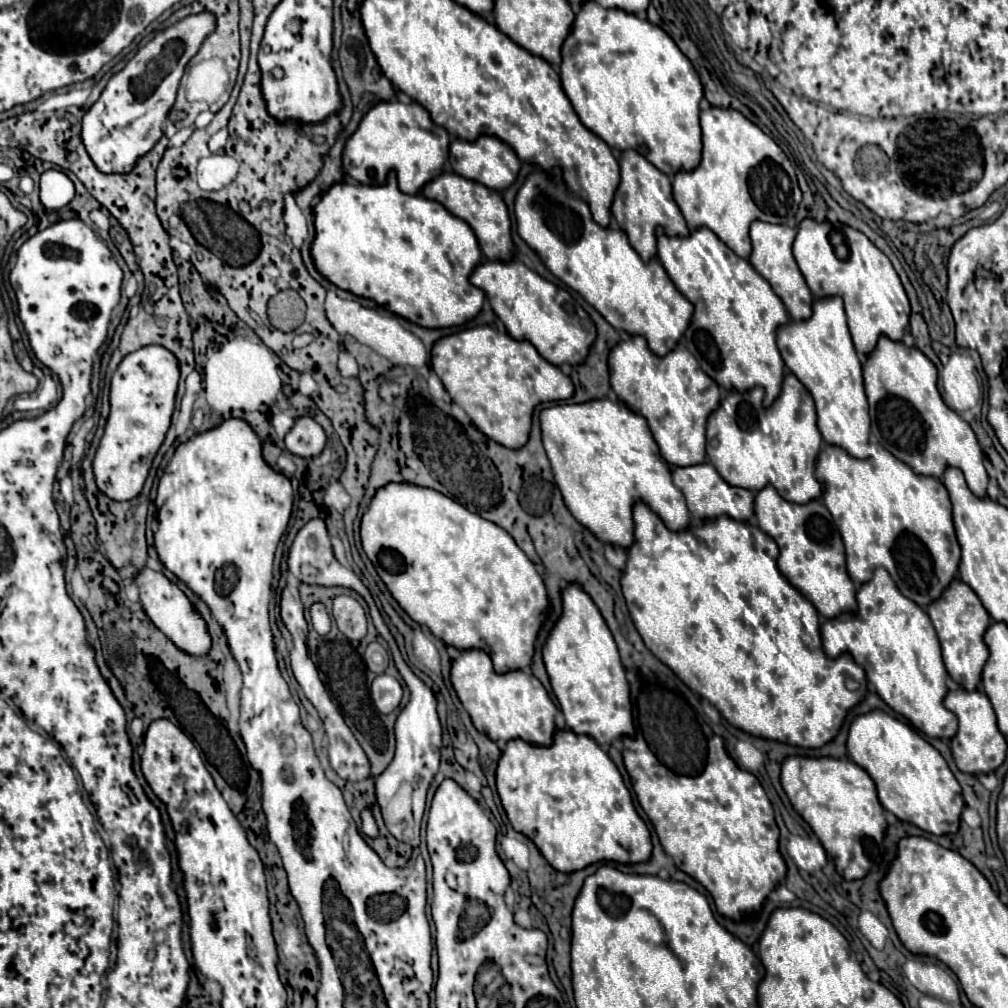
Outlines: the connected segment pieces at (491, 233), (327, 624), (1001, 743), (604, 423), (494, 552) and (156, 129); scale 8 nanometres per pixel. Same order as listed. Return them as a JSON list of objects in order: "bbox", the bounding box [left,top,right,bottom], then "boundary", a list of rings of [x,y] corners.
[{"bbox":[421,172,513,260],"boundary":[[[443,172],[425,184],[421,194],[429,200],[441,202],[453,216],[465,220],[473,228],[485,258],[489,258],[489,260],[509,260],[511,258],[513,242],[511,242],[509,212],[507,212],[507,206],[497,190],[491,190],[491,188],[487,188],[479,182],[473,182],[473,180],[461,178],[455,172]]]},{"bbox":[309,602,331,636],"boundary":[[[313,602],[311,608],[309,608],[309,612],[311,612],[313,628],[317,630],[317,634],[325,636],[325,634],[329,632],[329,628],[331,628],[331,618],[329,618],[329,614],[327,614],[325,604],[323,604],[323,602]]]},{"bbox":[943,688,1007,774],"boundary":[[[957,688],[957,690],[949,690],[947,692],[943,704],[959,720],[959,730],[951,738],[951,752],[953,752],[953,758],[955,758],[957,768],[961,772],[967,772],[967,774],[991,772],[991,770],[999,768],[1001,762],[1005,760],[1007,740],[1005,740],[1005,736],[997,728],[995,712],[993,712],[993,706],[991,706],[989,698],[985,694],[981,694],[979,690],[969,692],[965,688]]]},{"bbox":[541,398,689,546],"boundary":[[[601,398],[593,402],[581,402],[581,404],[557,404],[541,410],[541,434],[543,434],[543,446],[549,456],[555,482],[563,494],[565,506],[571,510],[571,514],[587,526],[601,542],[617,544],[617,546],[631,546],[633,544],[633,516],[631,508],[635,502],[645,502],[653,512],[661,516],[661,520],[671,530],[683,530],[689,524],[689,510],[685,504],[685,498],[677,486],[673,486],[671,480],[671,468],[661,458],[659,448],[653,440],[653,434],[647,426],[647,420],[633,412],[625,402]]]},{"bbox":[361,482,549,672],"boundary":[[[389,482],[389,486],[377,490],[361,518],[361,546],[397,604],[417,624],[427,626],[433,636],[459,650],[485,650],[497,672],[519,670],[531,664],[533,644],[549,606],[547,590],[533,562],[503,528],[469,512],[437,490]]]},{"bbox":[81,12,215,174],"boundary":[[[209,12],[183,18],[147,42],[127,66],[107,82],[101,98],[83,116],[81,130],[83,144],[97,170],[103,174],[129,174],[137,160],[153,150],[163,134],[167,114],[175,104],[185,66],[213,28],[215,18]]]}]

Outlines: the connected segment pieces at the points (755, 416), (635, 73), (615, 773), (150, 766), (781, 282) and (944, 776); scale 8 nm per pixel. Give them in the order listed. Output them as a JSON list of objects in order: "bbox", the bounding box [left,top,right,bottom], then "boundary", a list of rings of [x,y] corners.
[{"bbox":[705,372,823,504],"boundary":[[[791,372],[785,374],[781,394],[767,408],[763,406],[763,394],[753,394],[751,390],[727,392],[727,396],[719,402],[719,408],[709,414],[705,436],[707,436],[709,462],[721,474],[721,478],[725,478],[725,482],[729,482],[731,486],[741,486],[747,490],[761,490],[765,484],[773,484],[775,490],[787,502],[797,502],[797,504],[805,504],[821,496],[821,484],[815,480],[815,474],[813,474],[813,462],[815,462],[817,452],[823,446],[823,438],[817,428],[813,398],[805,390],[805,386],[797,380],[795,374]]]},{"bbox":[559,2,703,176],"boundary":[[[583,2],[561,46],[559,76],[581,122],[609,146],[617,150],[637,150],[667,176],[697,166],[701,158],[699,100],[703,98],[703,86],[687,56],[659,26],[621,8],[601,8],[595,2]]]},{"bbox":[497,728,651,872],"boundary":[[[557,728],[549,746],[535,746],[521,738],[509,740],[497,764],[497,794],[503,798],[511,826],[529,836],[555,870],[575,872],[599,860],[645,862],[651,856],[649,830],[637,814],[617,766],[589,736]]]},{"bbox":[141,720,229,834],"boundary":[[[155,720],[147,728],[141,770],[153,792],[167,804],[171,822],[181,822],[181,834],[185,834],[185,818],[189,818],[189,814],[201,814],[201,806],[205,806],[205,818],[229,816],[227,802],[215,788],[207,768],[201,766],[200,749],[180,726],[175,726],[171,721]]]},{"bbox":[749,220,813,320],"boundary":[[[755,220],[751,224],[751,230],[749,230],[751,246],[753,246],[749,262],[771,284],[773,292],[783,300],[791,320],[805,320],[805,318],[811,316],[813,296],[811,296],[811,290],[805,284],[803,274],[797,270],[797,262],[795,262],[795,258],[791,254],[791,244],[793,244],[795,234],[797,234],[797,230],[789,228],[785,224],[769,224],[769,222]]]},{"bbox":[847,710,965,836],"boundary":[[[883,710],[859,714],[849,726],[847,752],[849,758],[871,776],[879,802],[891,814],[937,836],[957,832],[961,810],[965,806],[961,786],[949,770],[945,758],[909,724]]]}]

